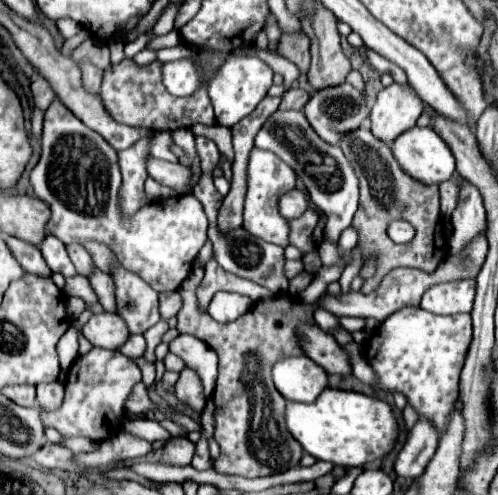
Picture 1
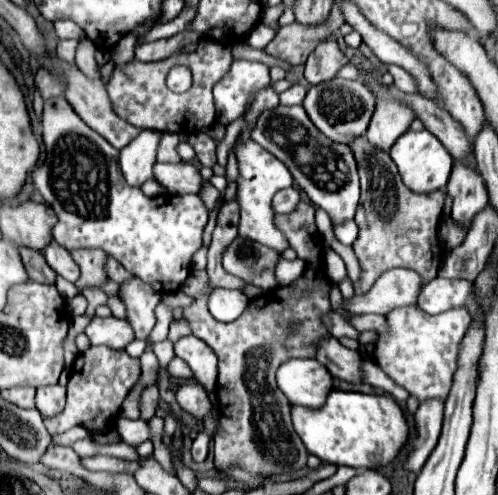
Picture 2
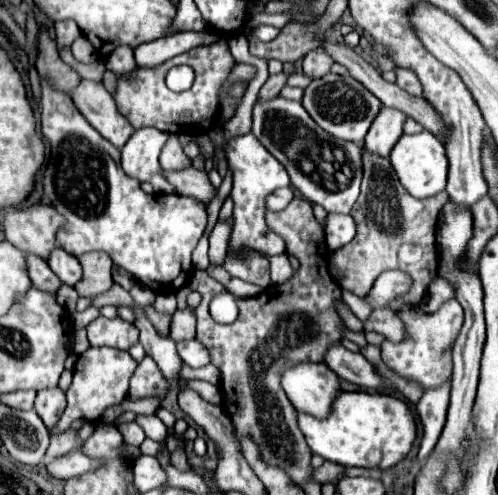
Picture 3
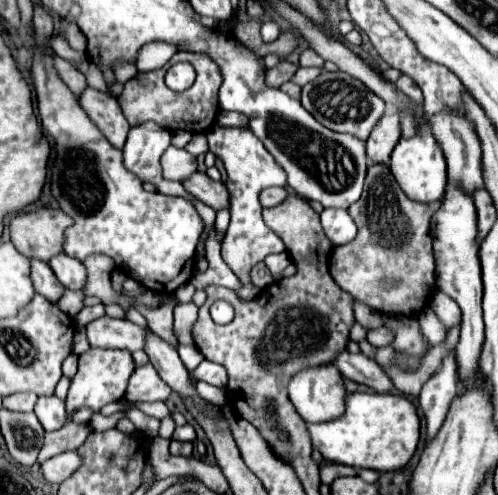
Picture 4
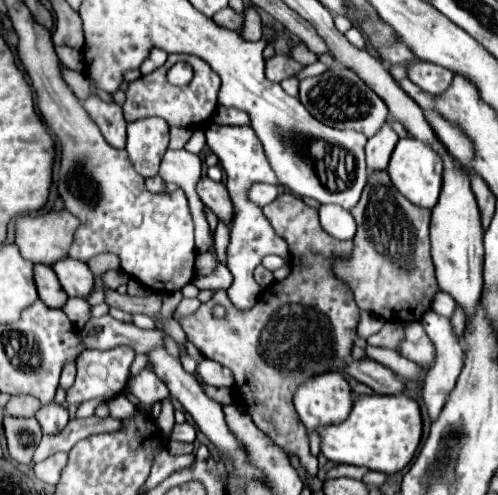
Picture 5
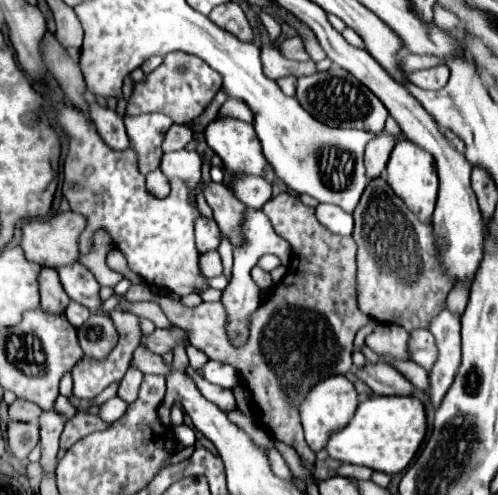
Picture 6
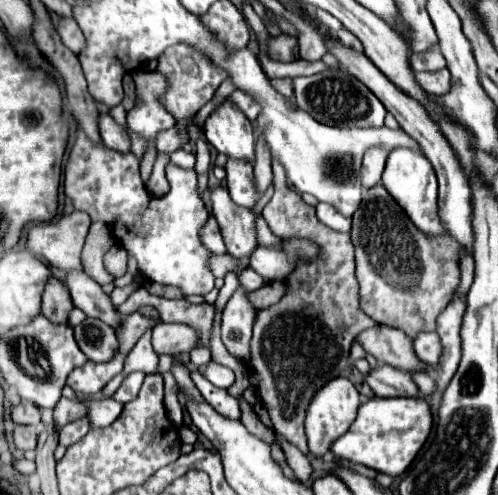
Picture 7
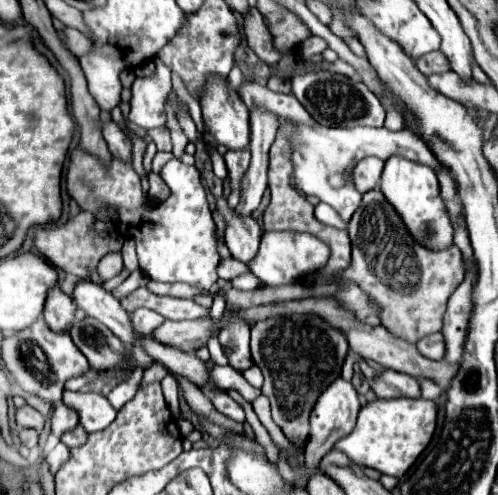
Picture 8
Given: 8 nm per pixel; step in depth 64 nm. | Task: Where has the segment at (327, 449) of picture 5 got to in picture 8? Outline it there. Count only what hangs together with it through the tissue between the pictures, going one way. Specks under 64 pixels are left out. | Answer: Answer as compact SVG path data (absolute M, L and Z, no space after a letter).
M424 398L374 400L360 410L354 432L342 438L334 448L344 452L358 466L368 466L382 474L402 478L430 444L436 430L436 416L438 416L436 402Z

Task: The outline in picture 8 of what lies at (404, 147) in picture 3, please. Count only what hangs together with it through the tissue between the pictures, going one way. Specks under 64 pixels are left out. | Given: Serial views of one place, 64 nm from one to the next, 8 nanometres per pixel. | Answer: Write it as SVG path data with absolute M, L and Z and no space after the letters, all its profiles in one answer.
M394 156L384 164L380 190L384 192L384 198L396 208L398 216L404 220L404 226L408 228L408 232L412 234L414 240L420 240L420 244L424 244L426 248L432 248L432 250L448 248L452 244L454 226L452 226L452 220L440 198L438 178L432 172L432 168Z

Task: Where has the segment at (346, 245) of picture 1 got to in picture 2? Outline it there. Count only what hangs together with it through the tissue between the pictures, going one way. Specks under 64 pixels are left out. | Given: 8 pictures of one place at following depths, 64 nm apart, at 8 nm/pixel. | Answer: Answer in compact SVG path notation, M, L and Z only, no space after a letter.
M344 220L344 224L334 224L332 230L338 232L336 238L342 244L352 244L356 240L356 236L358 236L358 226L356 226L354 220Z

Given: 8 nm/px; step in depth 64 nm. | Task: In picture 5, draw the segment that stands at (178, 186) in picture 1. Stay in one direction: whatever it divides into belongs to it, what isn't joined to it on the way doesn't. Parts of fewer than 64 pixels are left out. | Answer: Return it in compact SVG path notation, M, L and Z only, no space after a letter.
M200 178L198 194L200 194L200 200L204 202L204 206L208 206L218 216L218 220L222 220L230 226L234 204L228 196L226 186L222 182L214 182L210 178Z

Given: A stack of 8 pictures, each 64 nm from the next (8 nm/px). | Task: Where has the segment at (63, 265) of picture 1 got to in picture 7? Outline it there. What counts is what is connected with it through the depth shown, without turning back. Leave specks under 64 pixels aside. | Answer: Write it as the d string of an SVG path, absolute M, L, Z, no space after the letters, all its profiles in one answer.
M70 270L66 272L66 280L76 308L84 310L88 318L98 318L112 326L116 332L120 330L120 320L124 320L124 316L116 310L110 296L104 294L104 290L86 272Z

